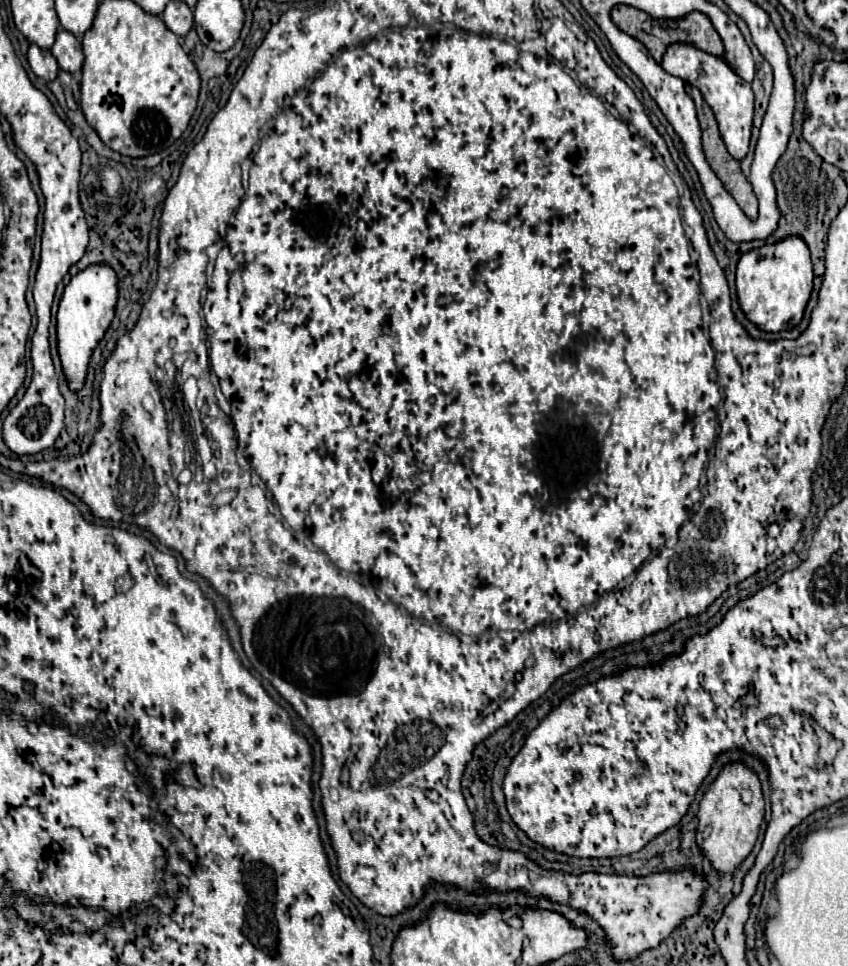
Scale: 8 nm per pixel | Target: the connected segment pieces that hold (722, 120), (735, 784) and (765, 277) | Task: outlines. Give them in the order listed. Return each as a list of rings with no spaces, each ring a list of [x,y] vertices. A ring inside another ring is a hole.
[[[672,44],[668,46],[664,60],[662,60],[662,68],[684,80],[690,86],[696,86],[704,100],[708,102],[708,106],[712,108],[716,122],[720,126],[720,134],[722,140],[726,144],[726,150],[732,154],[732,158],[736,158],[738,162],[744,160],[744,156],[748,154],[748,144],[750,144],[750,130],[752,130],[752,114],[754,114],[754,94],[750,90],[750,84],[744,82],[742,78],[738,78],[734,74],[734,70],[718,56],[706,54],[690,44]]]
[[[728,764],[706,790],[704,798],[700,800],[700,808],[696,812],[698,826],[696,826],[696,844],[700,846],[702,854],[708,856],[712,868],[718,876],[734,874],[736,868],[748,858],[752,852],[760,824],[764,820],[764,798],[758,776],[748,770],[744,764]],[[750,792],[750,800],[742,800],[742,794]]]
[[[790,236],[772,246],[762,246],[744,254],[736,270],[736,292],[742,312],[760,330],[780,332],[786,326],[788,330],[798,326],[812,292],[812,262],[804,240]]]

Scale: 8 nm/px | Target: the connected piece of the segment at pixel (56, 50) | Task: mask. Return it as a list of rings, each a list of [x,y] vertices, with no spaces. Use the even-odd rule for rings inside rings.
[[[58,30],[58,36],[56,36],[56,42],[50,50],[58,62],[58,66],[64,70],[64,72],[78,72],[84,64],[84,54],[82,54],[82,42],[72,36],[70,32],[66,30]]]

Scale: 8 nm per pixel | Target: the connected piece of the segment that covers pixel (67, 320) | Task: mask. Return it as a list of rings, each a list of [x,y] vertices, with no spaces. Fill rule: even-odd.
[[[98,264],[88,266],[84,272],[78,272],[64,288],[56,316],[56,332],[58,332],[60,360],[72,390],[80,390],[84,384],[90,354],[114,318],[116,298],[118,298],[116,274],[112,272],[112,268]]]

